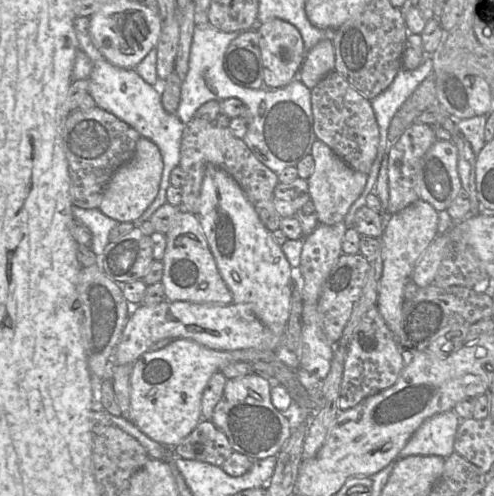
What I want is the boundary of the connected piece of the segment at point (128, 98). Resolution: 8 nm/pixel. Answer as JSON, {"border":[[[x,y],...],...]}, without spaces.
{"border":[[[86,16],[76,17],[74,21],[78,49],[84,51],[93,63],[93,69],[87,78],[89,80],[88,92],[94,98],[98,107],[114,114],[137,130],[141,136],[154,142],[158,146],[163,160],[163,171],[158,194],[143,214],[132,222],[134,226],[139,226],[142,222],[149,220],[152,214],[167,202],[166,191],[171,185],[170,174],[173,168],[179,166],[180,163],[184,123],[176,114],[166,112],[161,102],[158,86],[148,84],[135,69],[117,67],[103,57],[92,42],[89,33],[89,21],[90,18]]]}

